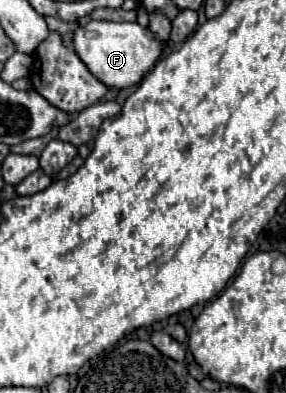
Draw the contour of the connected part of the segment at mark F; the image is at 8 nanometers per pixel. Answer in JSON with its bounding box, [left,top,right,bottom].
[73,22,165,88]

